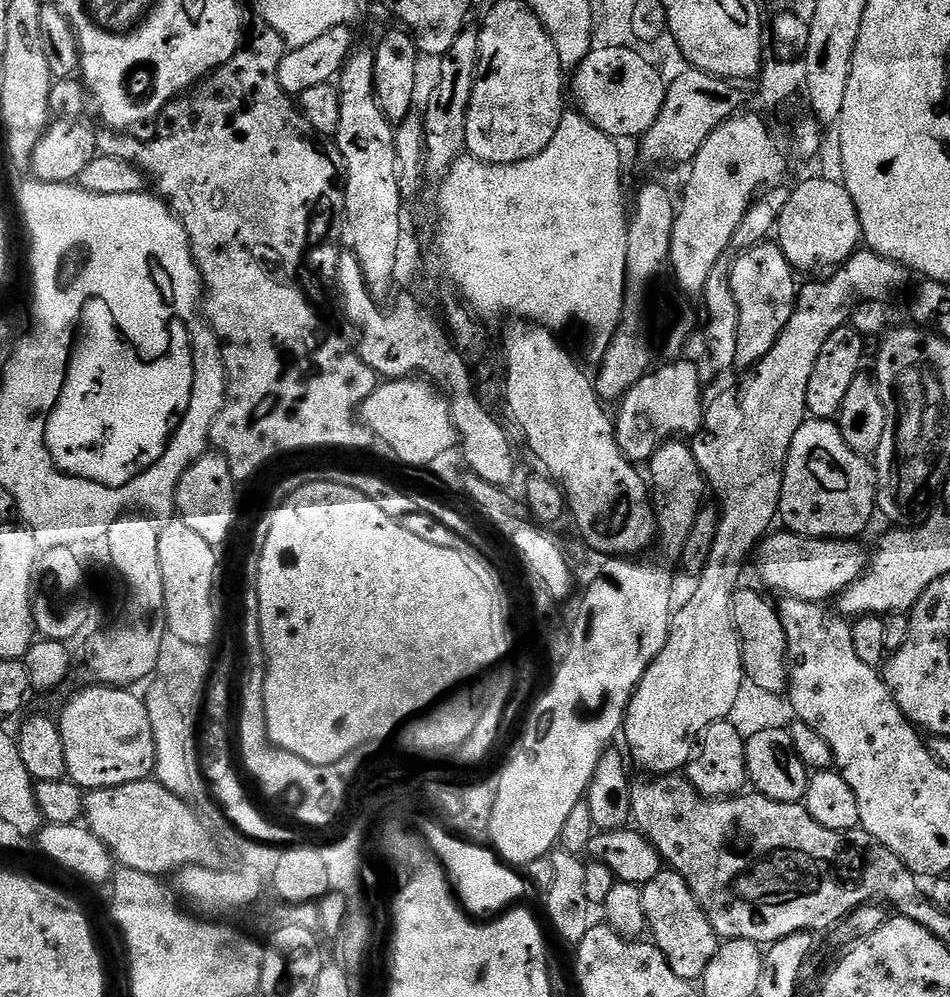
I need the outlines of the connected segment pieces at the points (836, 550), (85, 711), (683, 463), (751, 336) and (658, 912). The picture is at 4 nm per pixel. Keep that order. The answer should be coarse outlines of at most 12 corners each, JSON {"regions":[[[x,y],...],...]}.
{"regions":[[[776,530],[755,560],[769,593],[828,602],[870,556],[848,538]],[[91,686],[58,715],[81,790],[147,780],[156,732],[128,688]],[[669,439],[647,461],[666,559],[679,561],[705,503],[691,447]],[[772,242],[740,256],[734,364],[770,352],[798,295],[795,269]],[[676,872],[642,885],[651,943],[699,981],[722,941]]]}

